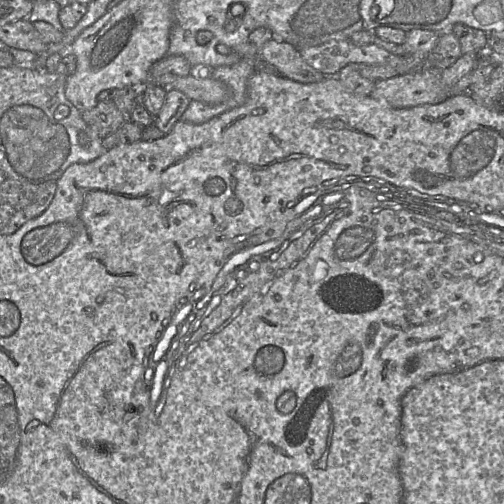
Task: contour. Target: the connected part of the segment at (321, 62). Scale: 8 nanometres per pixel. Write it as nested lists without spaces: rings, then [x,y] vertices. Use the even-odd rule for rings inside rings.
[[[350,39],[329,41],[298,50],[308,65],[327,77],[336,76],[348,64],[384,64],[391,58],[399,57],[375,43],[356,46]]]

